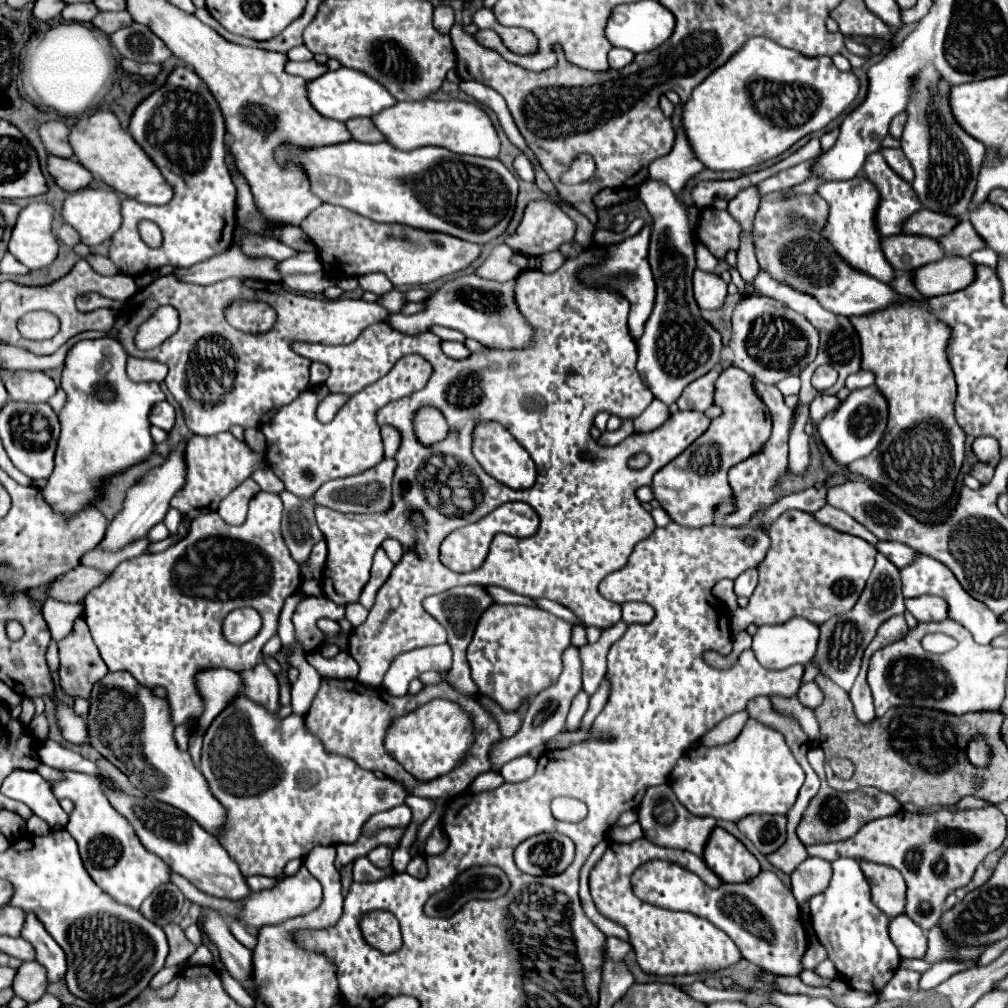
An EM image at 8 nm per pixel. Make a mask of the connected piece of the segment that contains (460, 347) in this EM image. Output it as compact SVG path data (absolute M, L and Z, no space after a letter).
M442 342L442 352L450 358L464 358L470 354L462 342Z

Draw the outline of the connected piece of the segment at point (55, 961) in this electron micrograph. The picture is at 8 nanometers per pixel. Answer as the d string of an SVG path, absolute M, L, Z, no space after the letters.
M26 914L22 928L22 938L30 940L36 950L36 962L48 970L48 982L60 982L66 976L66 956L64 950L54 942L54 938L42 928L42 922L34 914Z

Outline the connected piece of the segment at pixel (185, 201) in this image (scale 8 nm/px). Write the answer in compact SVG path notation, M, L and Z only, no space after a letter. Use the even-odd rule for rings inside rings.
M176 66L164 86L156 92L152 92L148 98L144 98L132 112L130 126L128 126L132 138L136 144L154 160L170 188L174 190L174 198L163 206L150 206L141 204L138 201L128 198L121 203L122 228L112 234L110 238L110 250L108 258L114 262L120 274L138 278L142 274L154 272L162 266L192 266L204 260L210 260L212 256L218 256L230 248L234 242L234 230L236 230L236 188L230 180L230 174L224 164L224 134L226 134L226 124L224 116L220 112L220 106L208 86L204 86L202 78L194 72L192 66ZM140 220L152 220L158 224L162 230L162 246L160 248L148 248L140 234L138 234L138 222Z

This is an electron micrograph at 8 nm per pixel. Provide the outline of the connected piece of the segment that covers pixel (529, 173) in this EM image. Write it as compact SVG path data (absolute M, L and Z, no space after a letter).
M518 154L516 158L514 158L514 170L516 170L516 174L522 178L522 180L526 180L526 182L532 182L534 180L534 166L532 166L532 162L528 160L528 156L526 154Z

